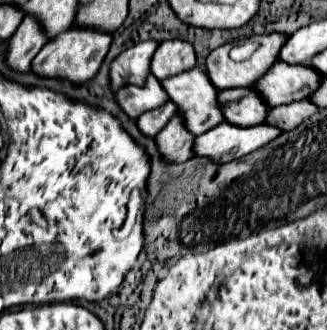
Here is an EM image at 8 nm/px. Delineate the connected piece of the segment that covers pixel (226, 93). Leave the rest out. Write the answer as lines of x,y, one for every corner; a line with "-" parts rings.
236,87
236,89
224,89
220,91
220,109
224,109
226,121
232,121
236,125
258,125
266,119
270,107
262,99
262,95
254,87

